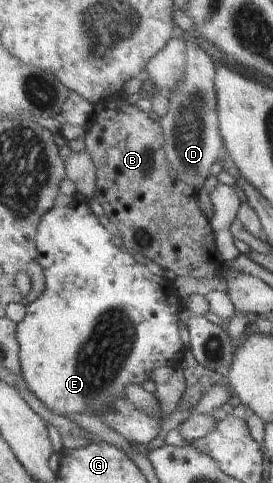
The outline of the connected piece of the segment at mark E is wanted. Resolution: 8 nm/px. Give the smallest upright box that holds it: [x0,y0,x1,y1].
[17,194,185,417]

